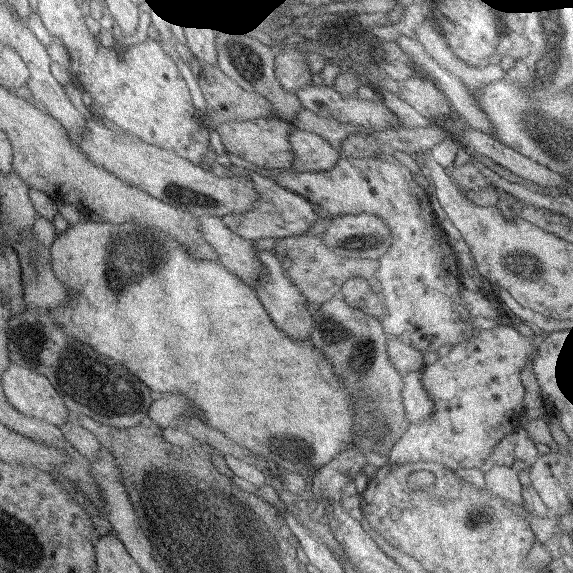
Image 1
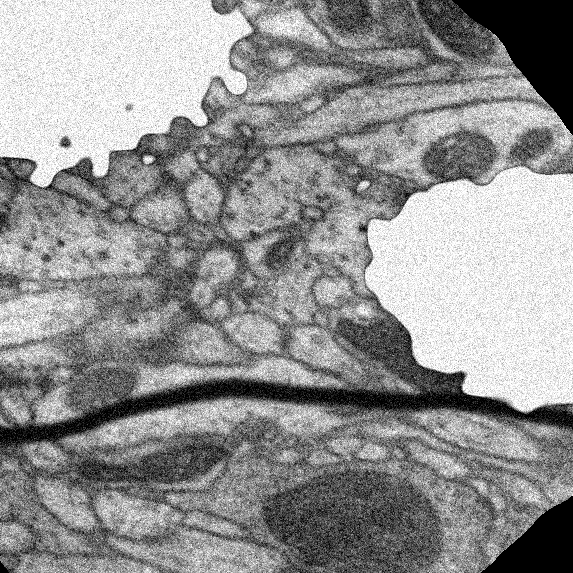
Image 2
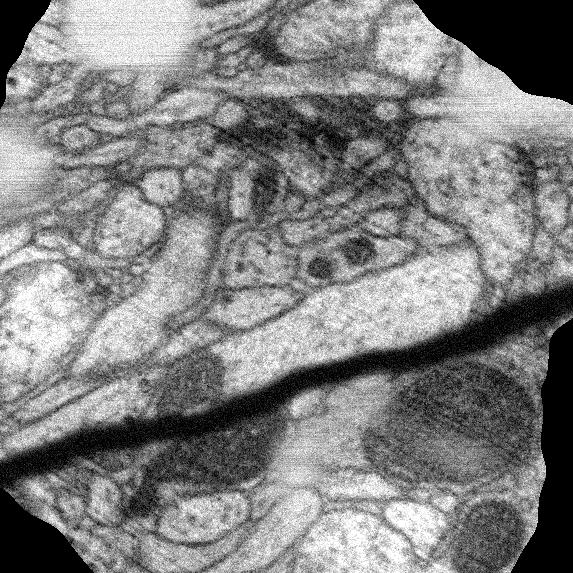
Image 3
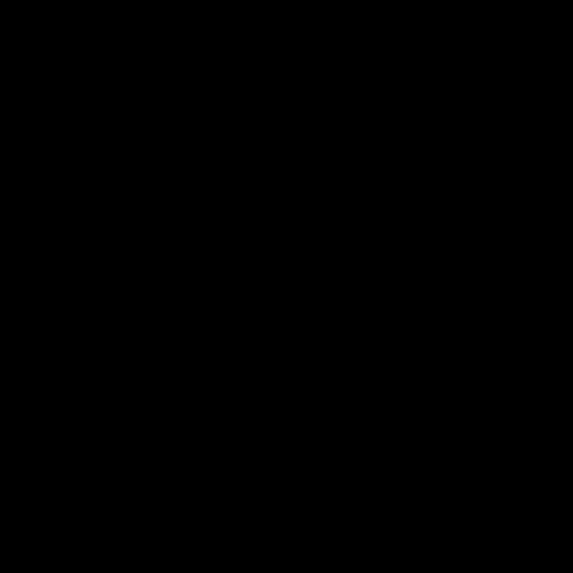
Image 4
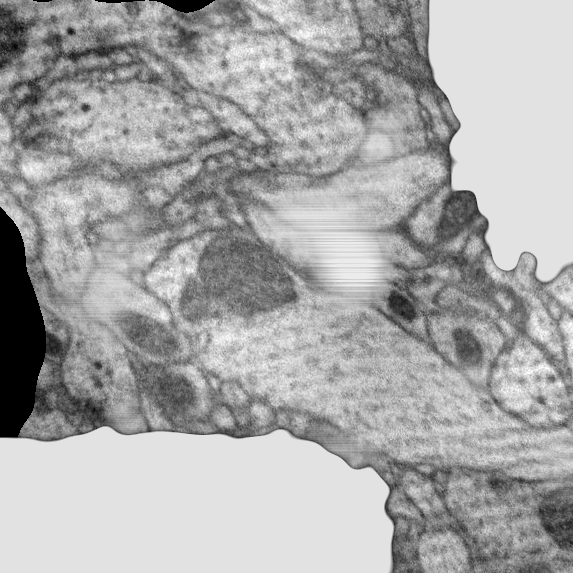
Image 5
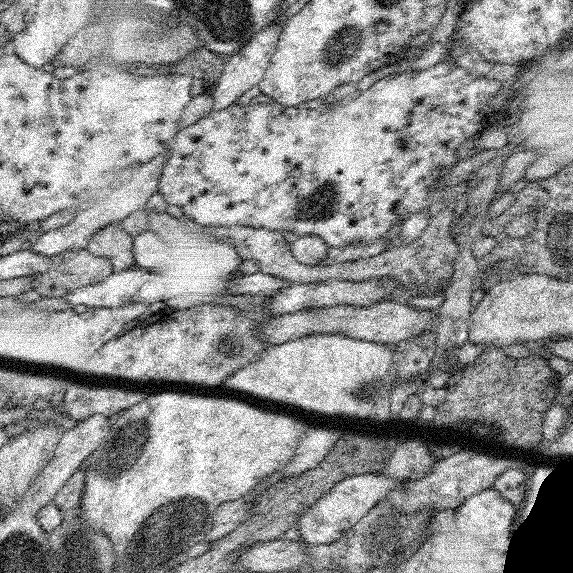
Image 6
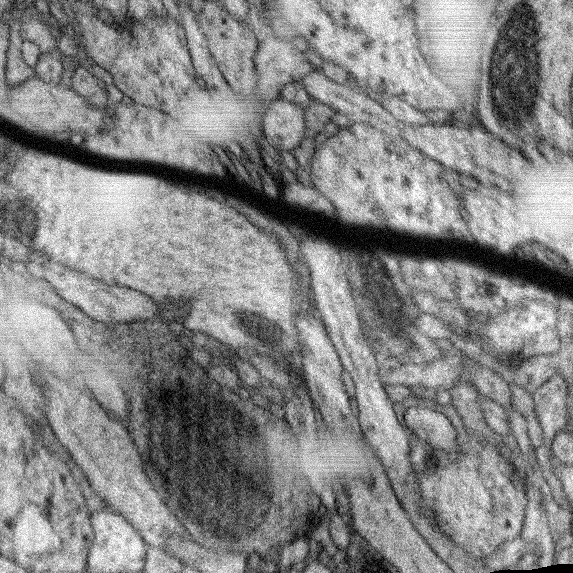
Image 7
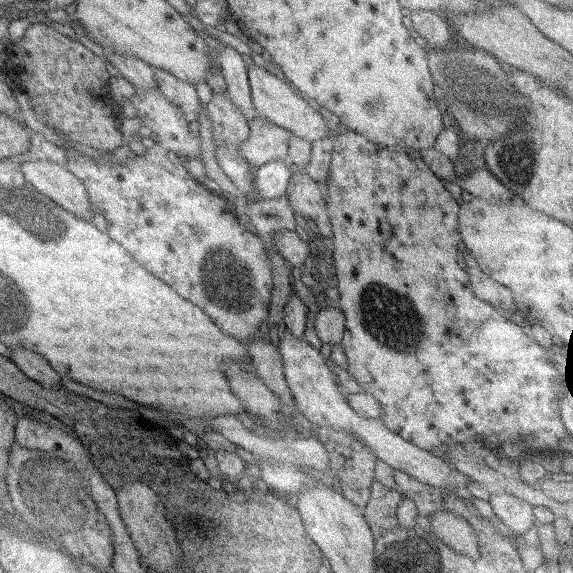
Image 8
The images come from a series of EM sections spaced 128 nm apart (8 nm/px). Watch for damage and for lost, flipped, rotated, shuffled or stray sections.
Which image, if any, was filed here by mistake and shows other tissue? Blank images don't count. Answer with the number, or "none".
none

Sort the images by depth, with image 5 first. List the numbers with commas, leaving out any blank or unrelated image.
5, 3, 1, 2, 7, 6, 8

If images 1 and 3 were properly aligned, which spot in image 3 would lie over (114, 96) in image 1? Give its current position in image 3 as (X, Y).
(28, 350)

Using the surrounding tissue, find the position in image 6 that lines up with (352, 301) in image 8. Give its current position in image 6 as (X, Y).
(303, 230)

